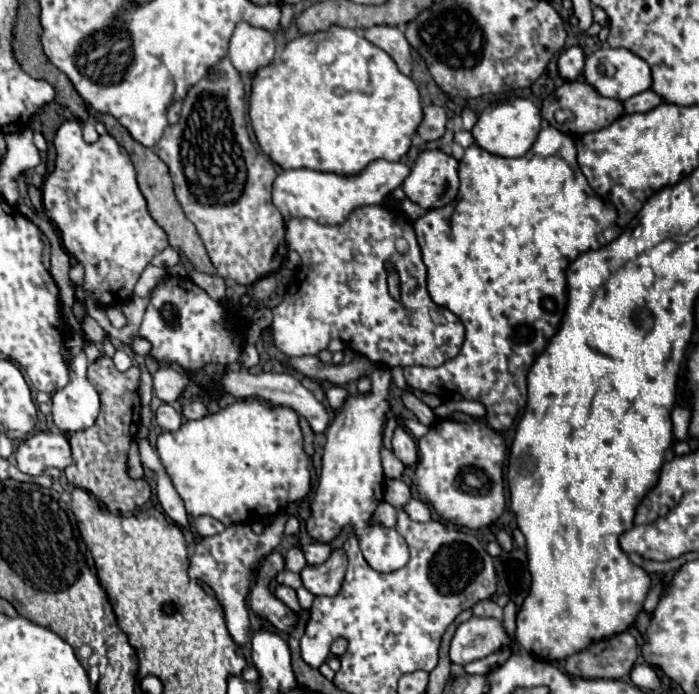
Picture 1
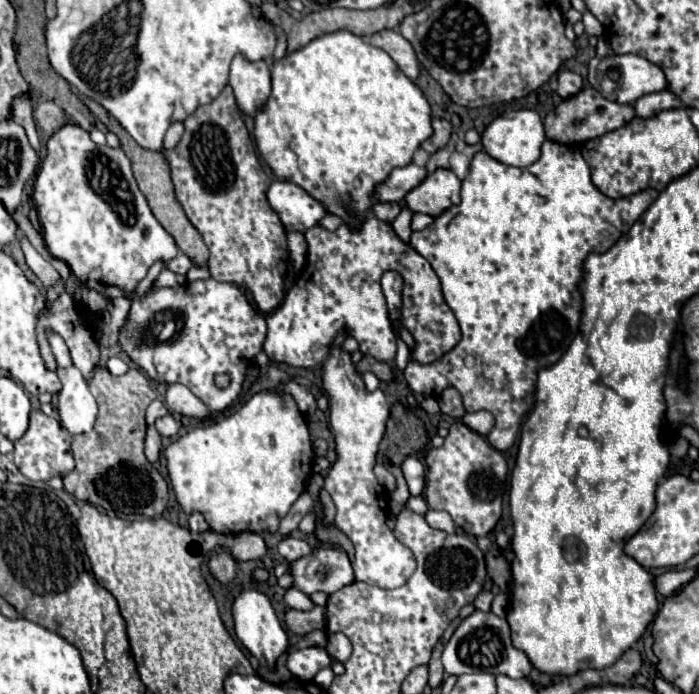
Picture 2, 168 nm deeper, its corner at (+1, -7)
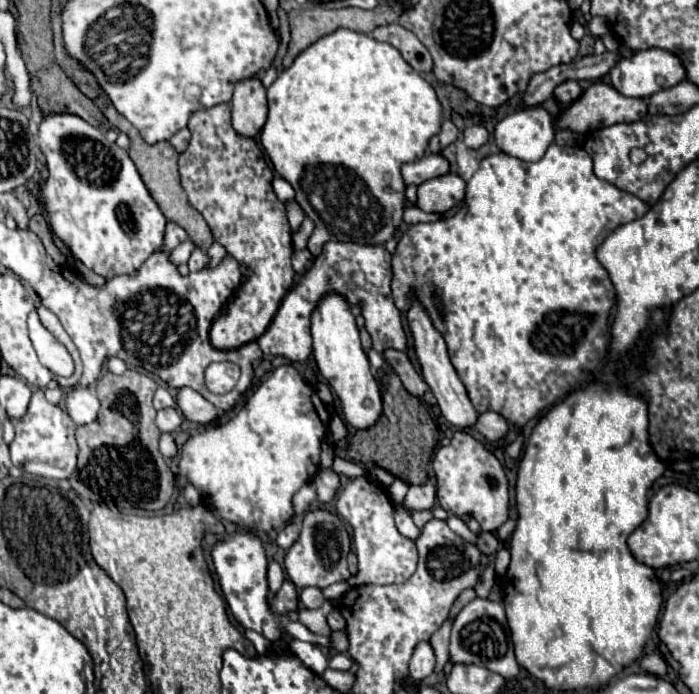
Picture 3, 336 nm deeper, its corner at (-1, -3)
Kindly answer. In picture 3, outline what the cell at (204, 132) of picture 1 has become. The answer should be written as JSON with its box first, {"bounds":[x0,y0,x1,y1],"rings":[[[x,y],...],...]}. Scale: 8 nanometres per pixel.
{"bounds":[179,102,293,350],"rings":[[[227,102],[195,112],[189,120],[189,130],[191,142],[187,150],[179,154],[181,186],[189,204],[205,218],[215,242],[219,242],[239,264],[249,264],[253,272],[241,283],[237,296],[227,303],[209,332],[215,348],[231,350],[257,340],[267,330],[293,284],[291,228],[285,204],[277,200],[271,188],[273,172],[261,148],[253,138],[235,132]]]}

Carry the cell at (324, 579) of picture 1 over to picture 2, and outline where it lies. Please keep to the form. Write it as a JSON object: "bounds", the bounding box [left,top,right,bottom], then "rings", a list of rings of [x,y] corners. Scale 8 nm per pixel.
{"bounds":[291,548,353,594],"rings":[[[315,548],[311,554],[291,562],[293,586],[305,594],[337,592],[353,582],[351,562],[341,548]]]}

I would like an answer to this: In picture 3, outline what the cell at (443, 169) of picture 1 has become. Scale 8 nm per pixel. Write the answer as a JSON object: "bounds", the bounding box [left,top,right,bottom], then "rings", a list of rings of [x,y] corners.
{"bounds":[417,174,463,212],"rings":[[[443,174],[423,182],[417,188],[417,206],[423,212],[447,212],[463,200],[463,178],[457,174]]]}

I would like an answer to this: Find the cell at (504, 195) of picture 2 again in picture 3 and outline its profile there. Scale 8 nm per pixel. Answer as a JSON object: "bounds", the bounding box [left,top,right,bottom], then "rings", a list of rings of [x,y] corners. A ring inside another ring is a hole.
{"bounds":[391,142,649,446],"rings":[[[553,142],[547,148],[545,156],[537,162],[523,162],[523,160],[513,158],[509,154],[503,154],[503,152],[485,156],[479,170],[467,182],[463,206],[453,216],[437,220],[437,222],[411,224],[403,230],[403,236],[401,236],[397,250],[393,254],[393,284],[391,284],[391,288],[393,288],[395,306],[401,312],[407,312],[409,302],[417,300],[425,308],[425,312],[433,320],[433,326],[443,334],[443,338],[447,342],[451,364],[455,366],[461,382],[465,384],[467,394],[469,394],[475,410],[477,412],[487,412],[487,410],[499,412],[509,422],[509,434],[505,438],[501,438],[501,446],[511,444],[517,438],[517,428],[525,426],[541,410],[549,408],[553,402],[557,402],[567,392],[571,392],[577,384],[587,380],[587,376],[589,376],[587,372],[593,372],[597,368],[597,364],[601,362],[601,358],[605,354],[605,346],[607,346],[607,334],[609,334],[607,332],[607,318],[609,318],[609,308],[615,302],[615,292],[613,292],[613,284],[611,284],[611,298],[609,298],[609,276],[603,270],[603,266],[597,262],[595,248],[617,226],[645,216],[647,210],[649,210],[649,204],[643,202],[641,198],[637,198],[625,190],[619,190],[605,180],[599,180],[593,174],[591,158],[587,156],[587,152],[581,146],[559,146]],[[433,292],[437,292],[437,294],[441,292],[441,300],[445,306],[443,324],[437,324],[437,304],[435,304]]]}

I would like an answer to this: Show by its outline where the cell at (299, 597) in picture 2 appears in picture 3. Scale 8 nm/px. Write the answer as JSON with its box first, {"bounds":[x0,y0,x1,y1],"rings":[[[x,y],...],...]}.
{"bounds":[299,588,325,608],"rings":[[[303,588],[303,590],[299,590],[299,602],[305,608],[319,608],[325,602],[325,598],[319,588]]]}

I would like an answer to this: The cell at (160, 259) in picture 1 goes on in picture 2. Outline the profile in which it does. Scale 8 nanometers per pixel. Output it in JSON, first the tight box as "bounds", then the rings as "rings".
{"bounds":[167,254,193,274],"rings":[[[179,254],[177,258],[173,258],[173,260],[167,262],[167,268],[173,270],[173,272],[177,272],[177,274],[187,274],[191,266],[193,266],[193,262],[191,262],[191,258],[185,256],[185,254]]]}

